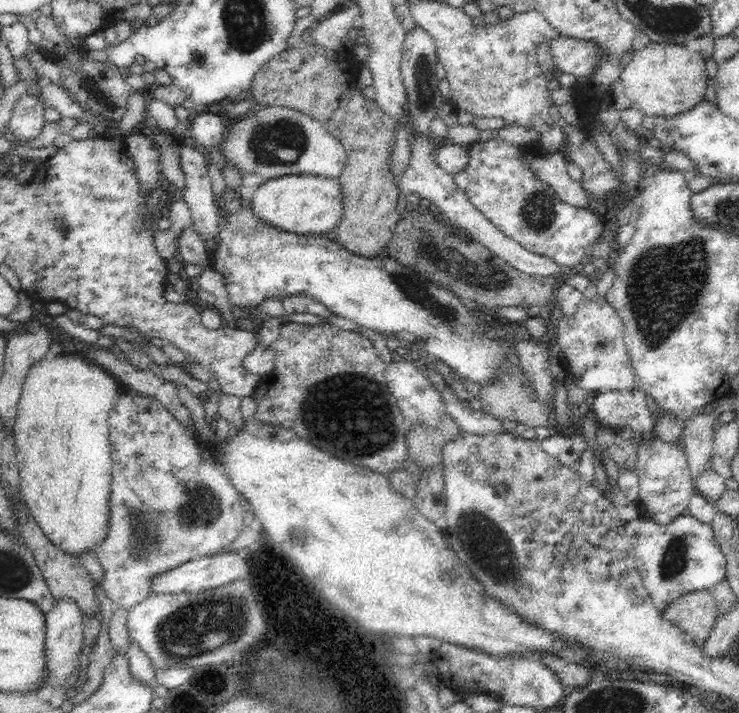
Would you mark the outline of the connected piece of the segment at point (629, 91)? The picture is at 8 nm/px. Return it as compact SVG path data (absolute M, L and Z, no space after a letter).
M649 42L635 51L632 60L622 69L625 95L632 105L646 116L672 117L690 110L705 99L710 77L706 73L706 58L683 45Z

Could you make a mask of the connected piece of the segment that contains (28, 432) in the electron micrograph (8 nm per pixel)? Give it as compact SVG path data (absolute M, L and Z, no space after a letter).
M57 354L51 360L40 360L38 364L32 364L32 368L28 370L28 376L24 380L13 432L15 436L16 460L19 466L19 488L23 496L23 504L27 506L29 513L38 523L38 526L44 531L47 539L61 548L66 554L73 556L82 556L88 554L90 550L95 550L98 542L106 536L108 532L108 498L110 496L111 475L111 448L109 438L108 417L111 407L114 406L114 396L116 396L116 380L111 373L108 373L104 368L95 362L86 360L79 354Z

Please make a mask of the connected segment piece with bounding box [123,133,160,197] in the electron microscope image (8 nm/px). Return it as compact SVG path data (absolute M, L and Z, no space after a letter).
M128 133L123 140L136 166L136 175L141 185L140 195L145 197L160 178L160 174L154 170L159 164L158 150L152 149L152 142L138 133Z

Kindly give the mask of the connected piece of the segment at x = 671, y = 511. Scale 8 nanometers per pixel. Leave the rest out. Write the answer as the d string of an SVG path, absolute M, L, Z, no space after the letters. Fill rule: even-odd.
M653 438L652 441L638 445L636 472L639 478L639 490L635 502L637 509L642 512L642 518L663 525L682 515L684 509L688 508L688 504L690 504L690 498L696 493L695 483L690 471L681 442L670 443ZM644 510L648 514L644 515Z

